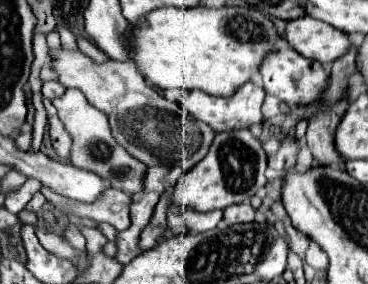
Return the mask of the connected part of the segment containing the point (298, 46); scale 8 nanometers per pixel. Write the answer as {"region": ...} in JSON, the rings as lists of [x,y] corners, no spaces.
{"region":[[[311,16],[291,20],[285,30],[285,40],[299,54],[323,64],[335,62],[351,48],[349,34]]]}

